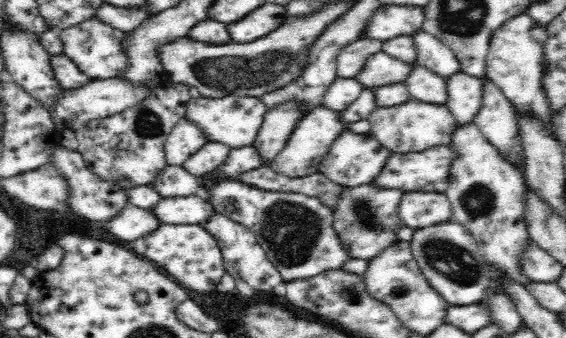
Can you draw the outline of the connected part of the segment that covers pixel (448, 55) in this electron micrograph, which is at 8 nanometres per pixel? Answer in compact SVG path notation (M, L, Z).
M420 31L412 36L418 52L417 65L426 71L448 80L462 73L462 66L455 51L439 39Z

